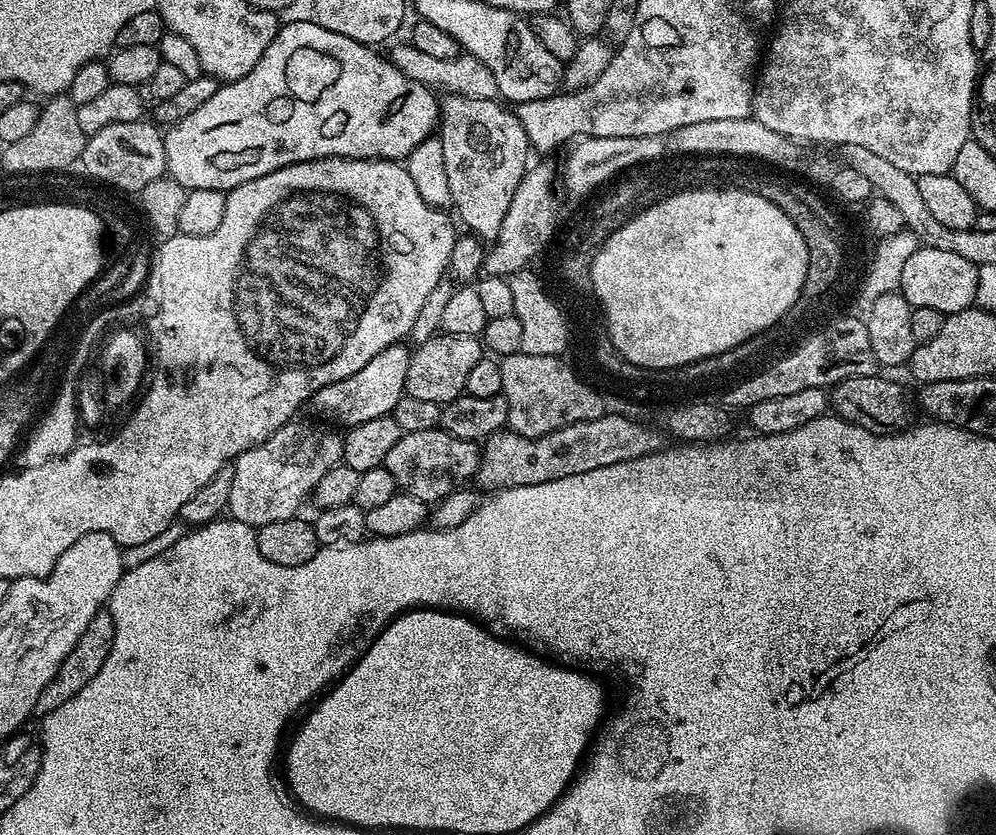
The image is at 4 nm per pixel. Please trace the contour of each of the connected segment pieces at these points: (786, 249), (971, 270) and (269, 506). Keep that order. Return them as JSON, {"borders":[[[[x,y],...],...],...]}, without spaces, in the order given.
{"borders":[[[[744,190],[722,193],[693,193],[688,196],[679,196],[653,208],[647,215],[640,216],[640,219],[624,228],[619,235],[613,236],[611,243],[608,243],[604,252],[601,252],[600,259],[596,261],[595,278],[596,287],[599,288],[600,296],[608,308],[608,316],[611,316],[612,335],[615,337],[613,346],[617,349],[629,365],[635,361],[639,364],[667,365],[678,364],[684,360],[690,360],[695,356],[702,356],[707,352],[716,352],[716,349],[726,348],[742,340],[748,333],[763,328],[765,324],[775,320],[788,304],[792,304],[799,298],[804,289],[804,280],[807,278],[807,248],[803,241],[802,234],[794,222],[783,213],[781,209],[767,200],[748,194]]],[[[920,246],[914,254],[910,254],[910,259],[902,270],[898,291],[913,308],[930,306],[930,310],[945,314],[960,312],[976,304],[979,273],[980,269],[974,262],[966,262],[966,258],[959,254],[950,254],[950,250],[934,250]]],[[[289,422],[260,444],[246,449],[233,461],[229,517],[252,527],[297,517],[306,498],[311,497],[327,470],[343,459],[343,437],[308,424]]]]}

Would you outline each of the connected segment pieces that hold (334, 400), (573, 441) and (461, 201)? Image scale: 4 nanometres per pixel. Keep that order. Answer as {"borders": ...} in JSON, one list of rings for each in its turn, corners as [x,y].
{"borders":[[[[404,342],[394,343],[370,358],[358,374],[350,374],[350,378],[342,378],[342,382],[330,382],[330,386],[322,386],[322,390],[312,395],[310,408],[336,424],[344,424],[345,429],[370,422],[370,418],[393,415],[398,402],[406,394],[406,370],[410,366],[410,348],[406,345]]],[[[605,414],[590,422],[574,422],[538,438],[526,438],[511,430],[501,430],[483,441],[480,465],[474,477],[475,487],[491,494],[502,488],[534,486],[538,482],[554,482],[558,478],[570,478],[570,474],[586,474],[588,470],[663,452],[665,433],[646,423],[628,414]]],[[[449,95],[441,97],[438,103],[438,135],[442,142],[453,209],[456,208],[473,235],[492,242],[529,167],[528,152],[532,150],[532,145],[516,114],[511,109],[506,110],[506,106],[497,99]]]]}

